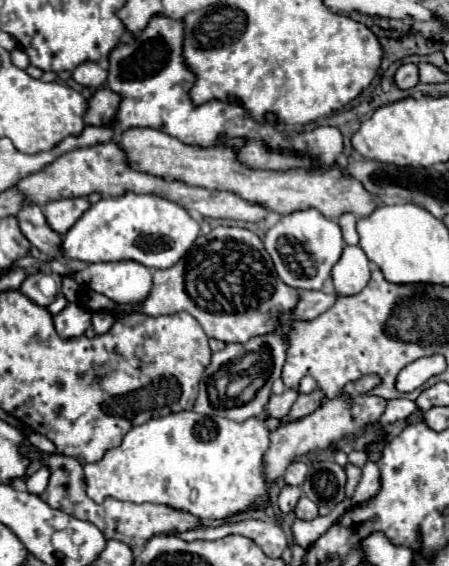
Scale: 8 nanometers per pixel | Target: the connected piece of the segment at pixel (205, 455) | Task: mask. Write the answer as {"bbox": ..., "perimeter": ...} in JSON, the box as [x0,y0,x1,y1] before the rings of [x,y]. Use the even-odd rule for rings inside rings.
{"bbox":[83,411,269,519],"perimeter":[[[195,411],[171,413],[167,417],[155,417],[145,425],[133,427],[123,443],[105,453],[97,463],[83,465],[87,497],[101,503],[105,497],[131,503],[155,503],[181,509],[197,519],[229,519],[253,505],[265,505],[269,501],[269,481],[265,477],[263,457],[269,449],[269,429],[261,419],[251,417],[243,423],[229,421],[225,417],[199,415]]]}

